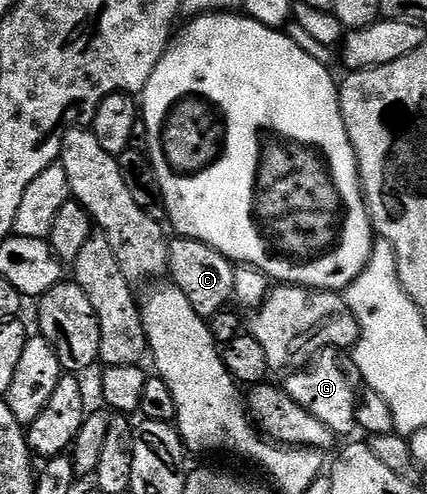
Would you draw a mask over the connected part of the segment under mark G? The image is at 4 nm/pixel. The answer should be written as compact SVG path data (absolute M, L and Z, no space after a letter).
M323 348L308 367L287 373L283 380L284 393L306 414L318 418L322 426L332 431L333 437L348 436L357 431L356 405L362 395L362 381L356 361L345 355L341 349Z

